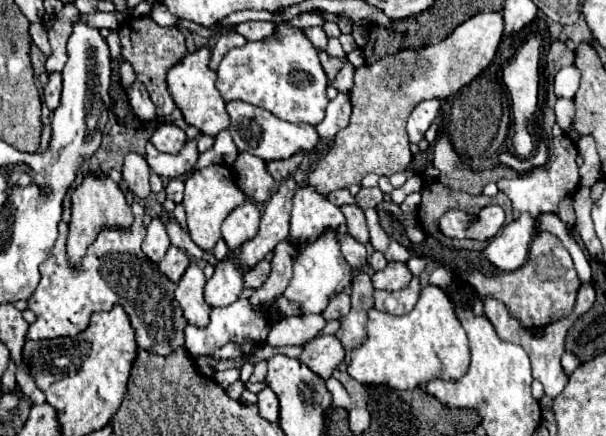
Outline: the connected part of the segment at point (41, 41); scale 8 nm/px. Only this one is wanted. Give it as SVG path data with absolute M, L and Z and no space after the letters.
M40 23L30 25L30 35L32 35L32 41L38 45L38 49L40 49L46 57L50 57L50 55L52 55L52 49L50 49L50 43L48 43L48 33L46 33L46 29L44 29Z

